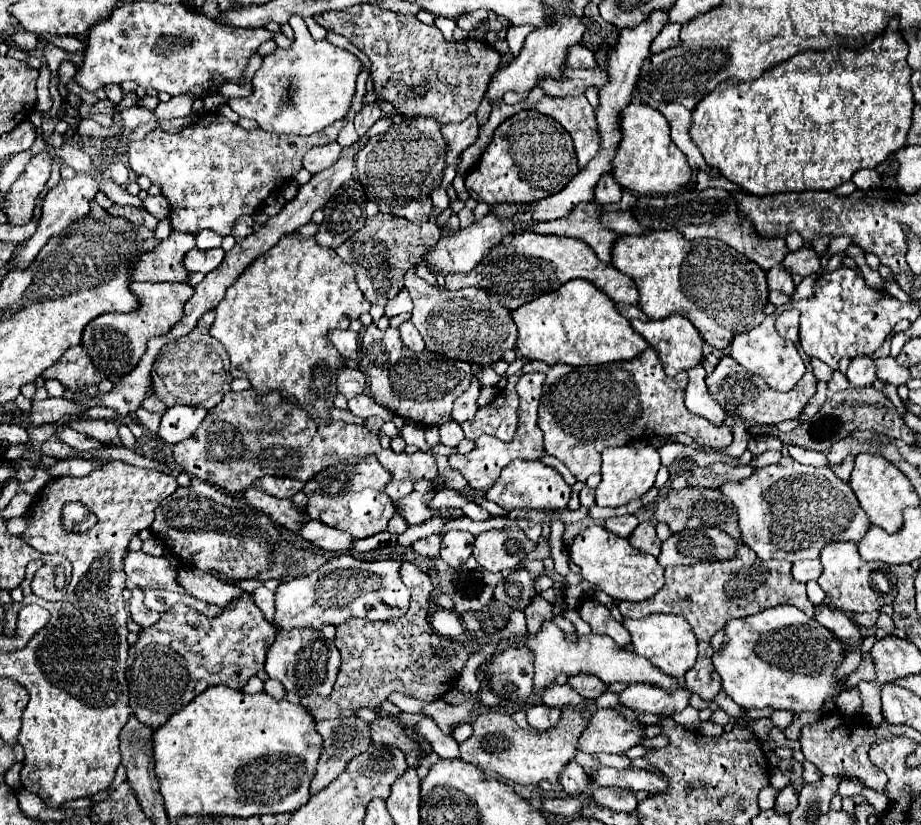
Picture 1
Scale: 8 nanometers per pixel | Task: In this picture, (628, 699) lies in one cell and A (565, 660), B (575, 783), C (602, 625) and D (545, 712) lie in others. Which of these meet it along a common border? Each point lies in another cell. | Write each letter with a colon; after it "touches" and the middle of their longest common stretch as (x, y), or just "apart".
A: touches (657, 688)
B: apart
C: apart
D: apart

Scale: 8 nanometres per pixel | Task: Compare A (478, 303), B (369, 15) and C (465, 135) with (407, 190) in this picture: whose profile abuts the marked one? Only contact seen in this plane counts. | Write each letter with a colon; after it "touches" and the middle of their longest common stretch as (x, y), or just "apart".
A: apart
B: touches (424, 117)
C: touches (445, 145)

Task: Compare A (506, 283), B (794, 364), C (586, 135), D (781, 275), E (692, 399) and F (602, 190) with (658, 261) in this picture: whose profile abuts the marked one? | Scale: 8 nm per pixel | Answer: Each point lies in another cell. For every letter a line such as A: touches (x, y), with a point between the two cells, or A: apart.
A: touches (630, 277)
B: touches (748, 330)
C: apart
D: touches (766, 281)
E: apart
F: apart

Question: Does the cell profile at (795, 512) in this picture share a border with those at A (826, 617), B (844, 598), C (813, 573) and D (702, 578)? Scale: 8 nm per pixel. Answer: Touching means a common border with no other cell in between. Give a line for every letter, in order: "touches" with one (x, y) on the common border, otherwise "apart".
A: apart
B: touches (835, 541)
C: touches (805, 558)
D: touches (759, 557)

